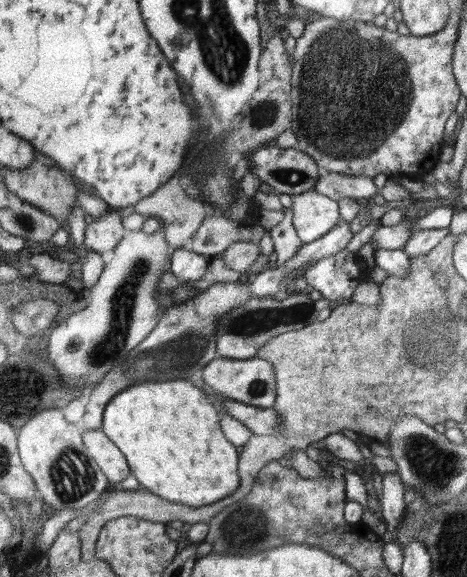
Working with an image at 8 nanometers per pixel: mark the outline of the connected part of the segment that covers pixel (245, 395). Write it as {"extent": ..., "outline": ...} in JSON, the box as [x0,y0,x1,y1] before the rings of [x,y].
{"extent":[202,354,277,408],"outline":[[[218,354],[202,368],[202,380],[222,398],[226,397],[258,408],[273,408],[276,400],[277,384],[273,364],[258,357],[238,360]]]}

